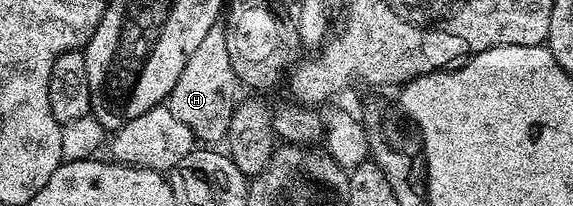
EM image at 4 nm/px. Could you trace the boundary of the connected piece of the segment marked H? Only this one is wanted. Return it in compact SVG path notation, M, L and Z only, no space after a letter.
M215 27L206 31L206 39L186 59L186 67L182 67L182 75L178 75L178 83L170 91L167 99L168 110L174 119L190 127L192 134L204 143L223 142L228 136L230 119L238 104L236 97L238 78L234 75L234 67L230 67L230 51L226 51L226 35L223 28Z

